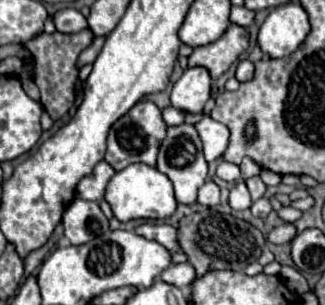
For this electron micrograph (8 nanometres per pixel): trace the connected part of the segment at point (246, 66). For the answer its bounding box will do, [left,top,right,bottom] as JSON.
[236,59,254,81]

